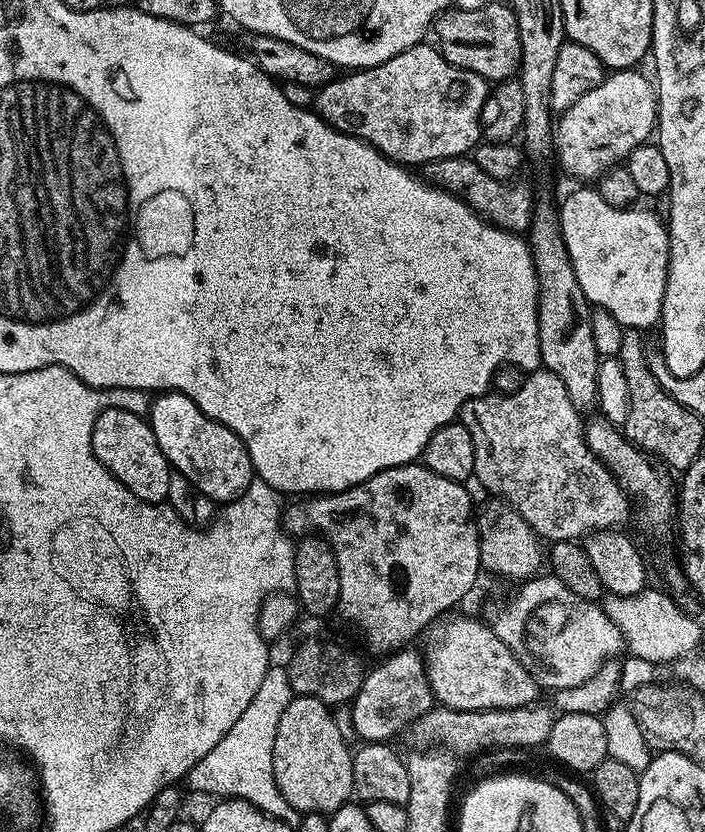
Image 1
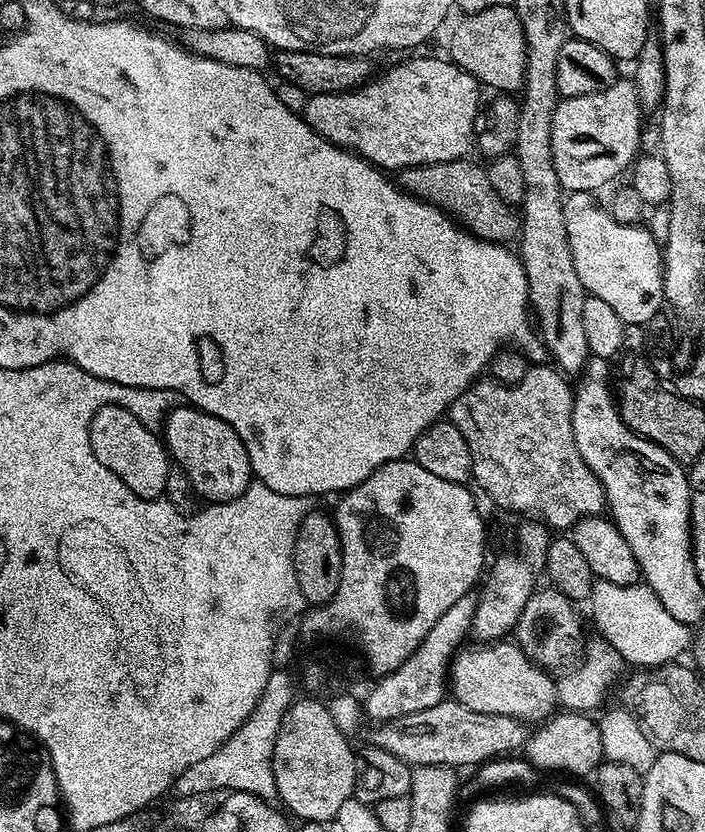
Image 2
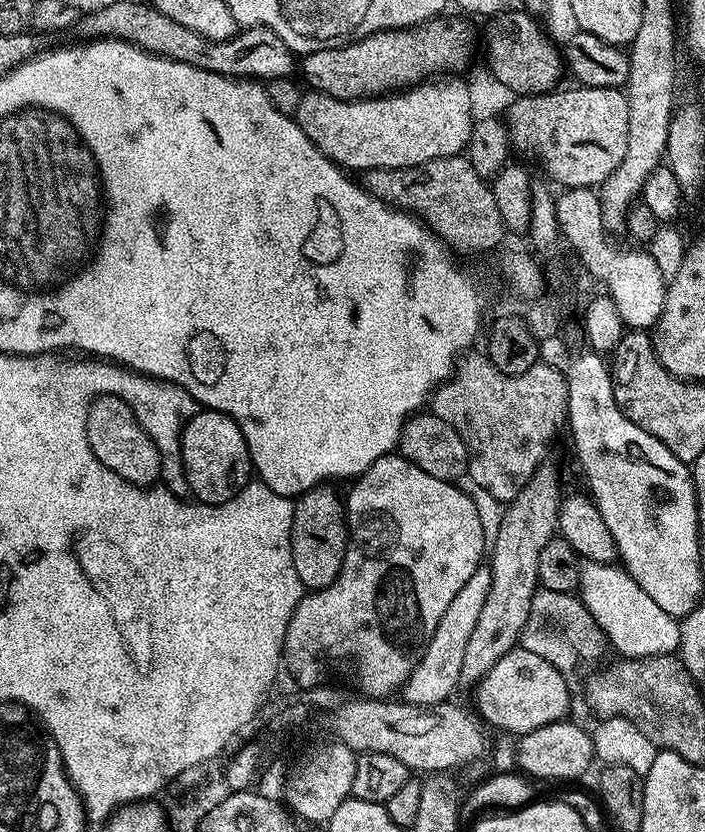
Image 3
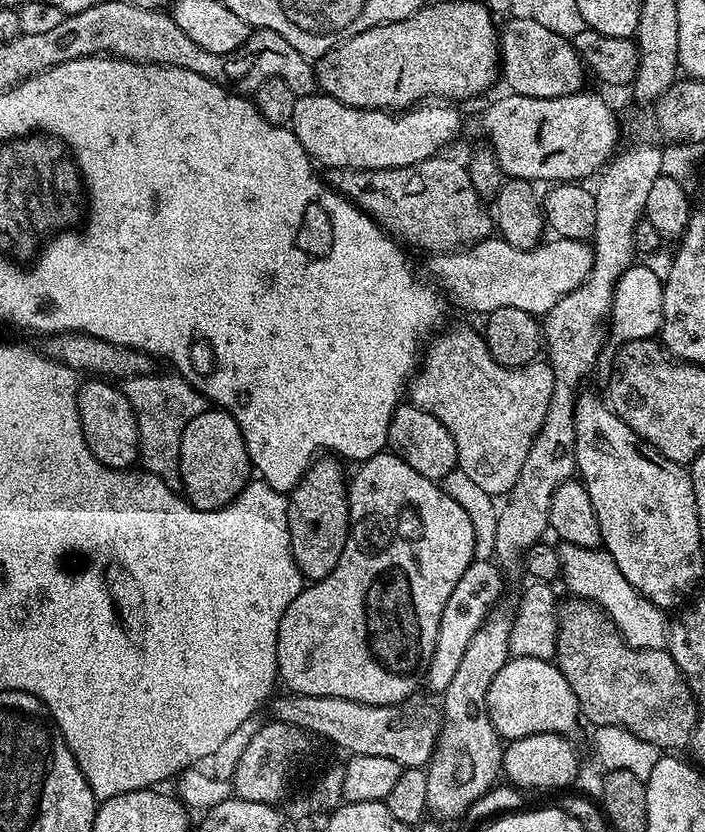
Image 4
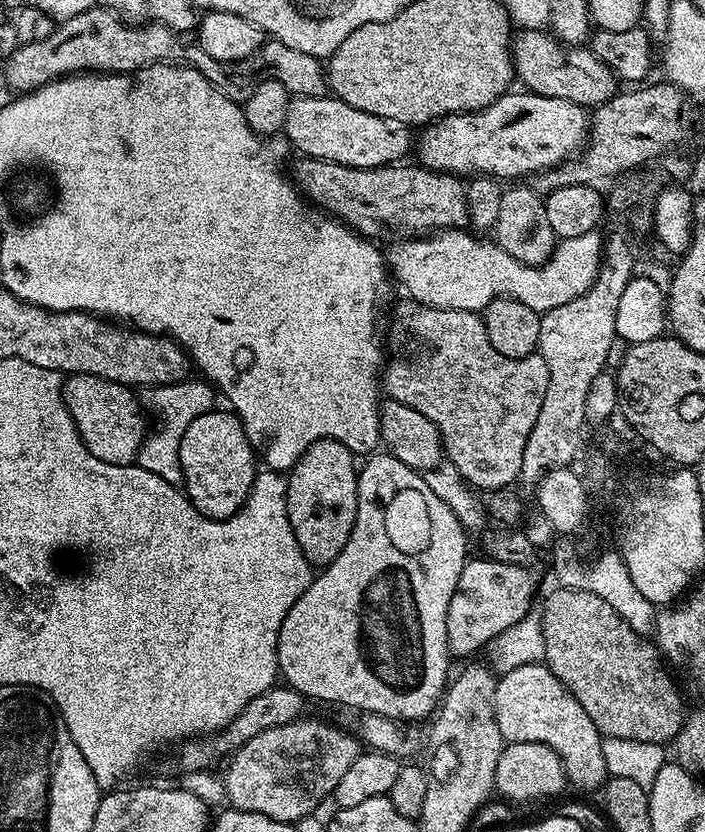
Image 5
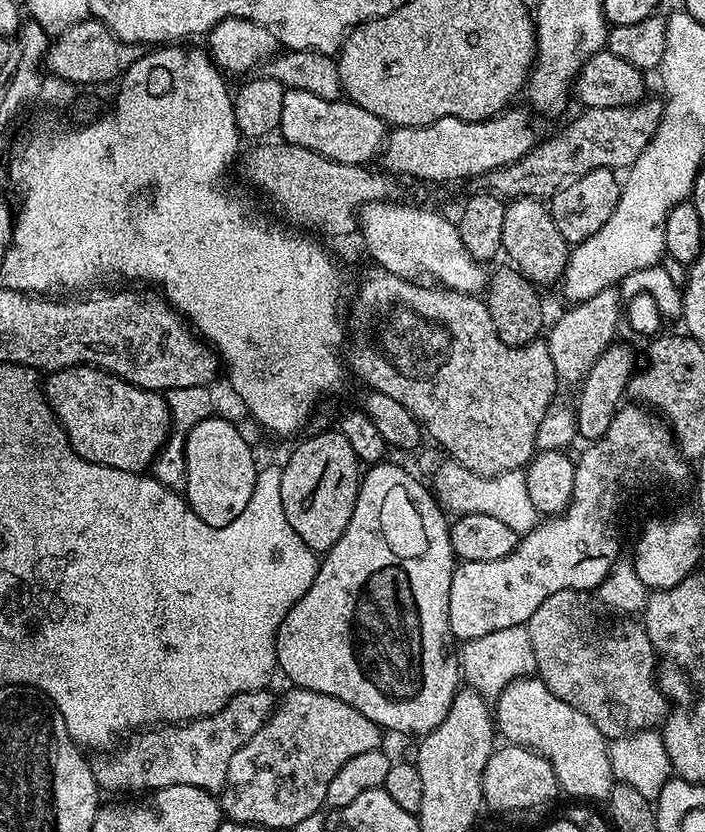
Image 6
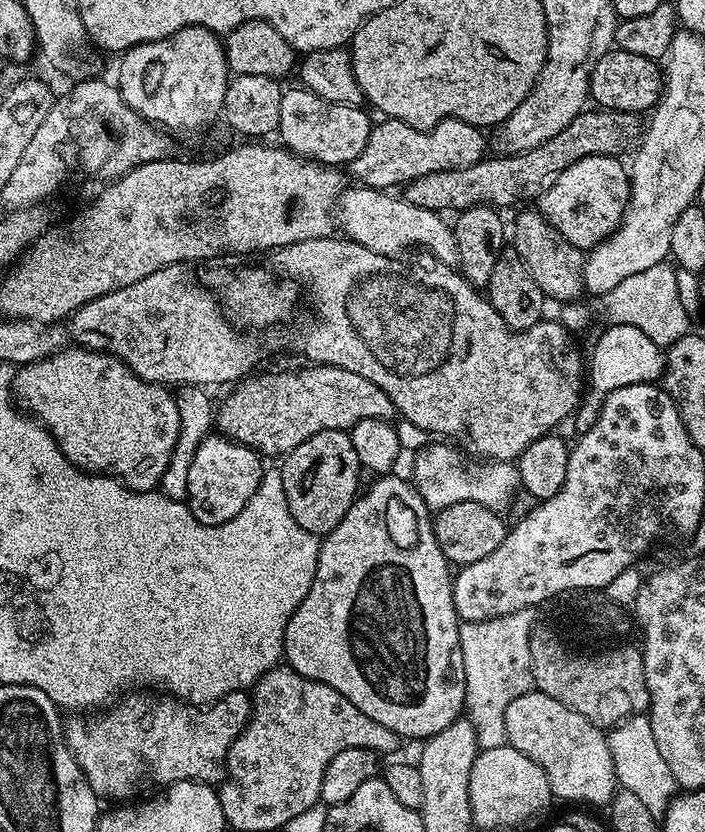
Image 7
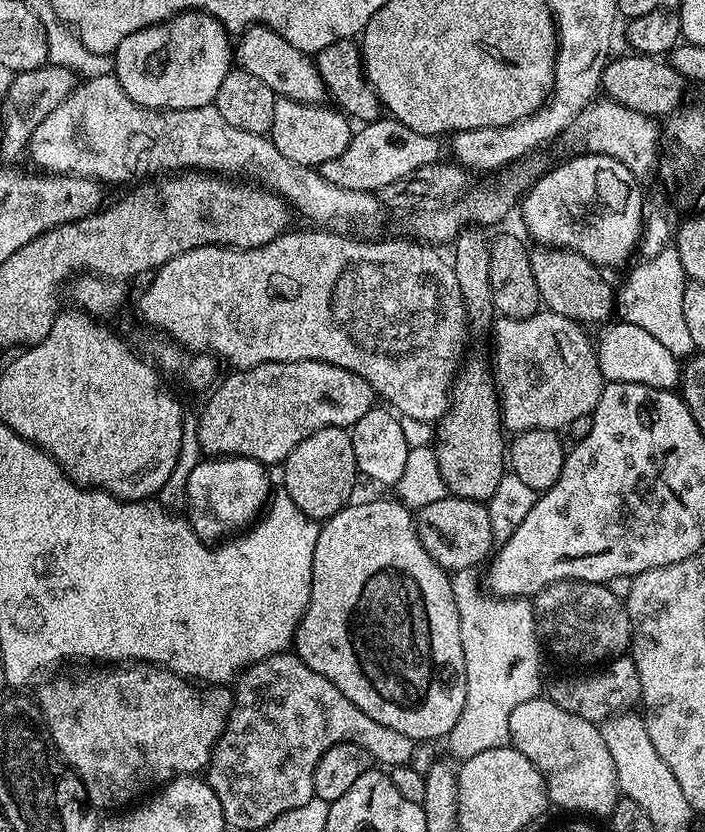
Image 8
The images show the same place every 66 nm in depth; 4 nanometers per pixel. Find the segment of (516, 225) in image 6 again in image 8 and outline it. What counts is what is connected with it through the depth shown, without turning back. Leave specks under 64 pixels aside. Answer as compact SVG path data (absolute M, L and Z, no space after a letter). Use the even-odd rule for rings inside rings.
M551 246L533 247L529 254L534 281L538 286L541 305L554 314L562 314L584 326L586 322L596 324L607 321L614 312L614 288L600 277L601 269L582 254L568 248Z

